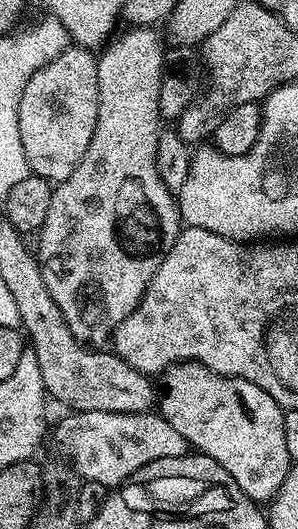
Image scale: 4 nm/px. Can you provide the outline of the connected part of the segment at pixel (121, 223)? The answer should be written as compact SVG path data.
M129 27L124 31L122 37L114 36L97 57L99 115L95 135L91 135L87 155L83 155L79 167L54 188L51 208L39 230L41 250L35 253L51 299L55 299L71 335L86 347L104 346L101 344L112 338L119 323L135 311L183 228L174 190L165 186L157 166L157 144L163 128L159 87L167 65L167 45L153 27Z

